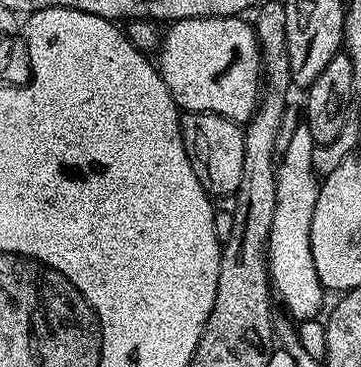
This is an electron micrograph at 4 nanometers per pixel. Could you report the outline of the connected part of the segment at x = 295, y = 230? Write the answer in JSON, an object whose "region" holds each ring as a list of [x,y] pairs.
{"region":[[[299,123],[299,126],[291,133],[291,142],[285,145],[282,146],[281,156],[277,161],[277,211],[273,211],[273,227],[267,240],[267,269],[274,296],[278,300],[279,297],[283,300],[284,307],[292,313],[290,316],[296,322],[314,321],[320,316],[319,308],[322,307],[323,296],[325,296],[321,279],[317,277],[317,267],[313,265],[313,247],[311,246],[313,211],[317,207],[321,184],[320,178],[318,176],[315,178],[317,146],[306,123]]]}

